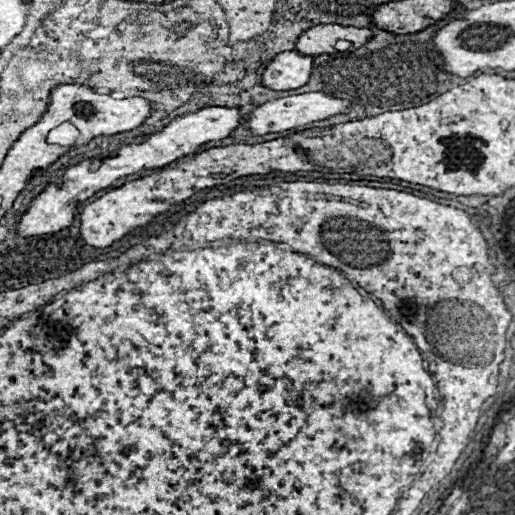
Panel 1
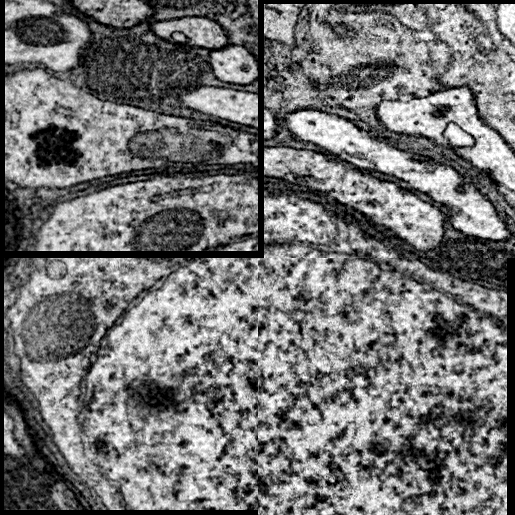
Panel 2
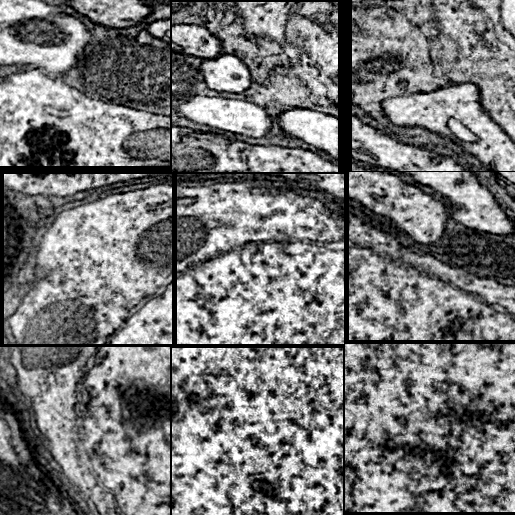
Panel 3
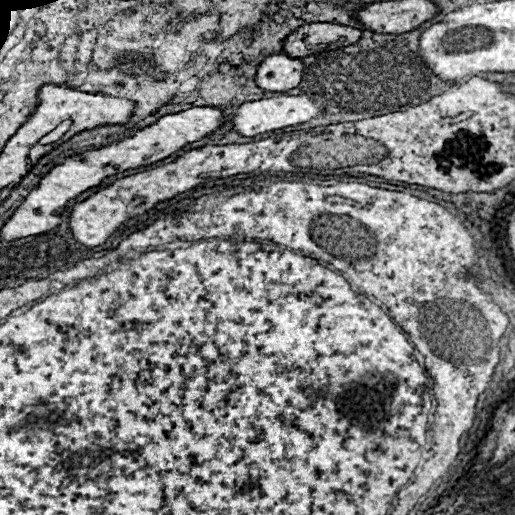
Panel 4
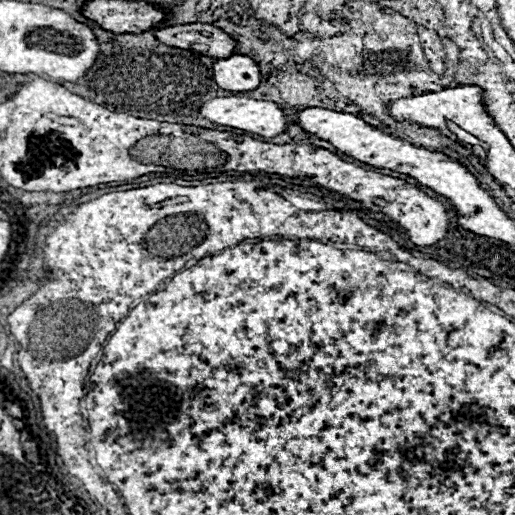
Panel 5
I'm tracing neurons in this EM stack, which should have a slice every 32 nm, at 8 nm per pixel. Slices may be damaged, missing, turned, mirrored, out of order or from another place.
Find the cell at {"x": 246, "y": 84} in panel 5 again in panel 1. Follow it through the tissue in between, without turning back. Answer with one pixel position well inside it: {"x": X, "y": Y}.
{"x": 288, "y": 71}

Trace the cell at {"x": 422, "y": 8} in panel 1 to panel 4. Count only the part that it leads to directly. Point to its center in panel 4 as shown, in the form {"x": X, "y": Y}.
{"x": 384, "y": 18}

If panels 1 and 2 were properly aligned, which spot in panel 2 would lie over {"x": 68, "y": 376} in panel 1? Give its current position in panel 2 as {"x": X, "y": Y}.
{"x": 437, "y": 375}

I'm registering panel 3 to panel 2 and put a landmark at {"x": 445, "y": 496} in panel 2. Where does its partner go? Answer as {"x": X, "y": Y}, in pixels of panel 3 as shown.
{"x": 455, "y": 493}

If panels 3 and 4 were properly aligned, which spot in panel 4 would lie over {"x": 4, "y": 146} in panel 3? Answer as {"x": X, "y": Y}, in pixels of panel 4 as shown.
{"x": 508, "y": 153}

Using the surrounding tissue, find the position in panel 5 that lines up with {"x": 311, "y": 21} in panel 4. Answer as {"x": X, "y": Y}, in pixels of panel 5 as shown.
{"x": 203, "y": 21}

